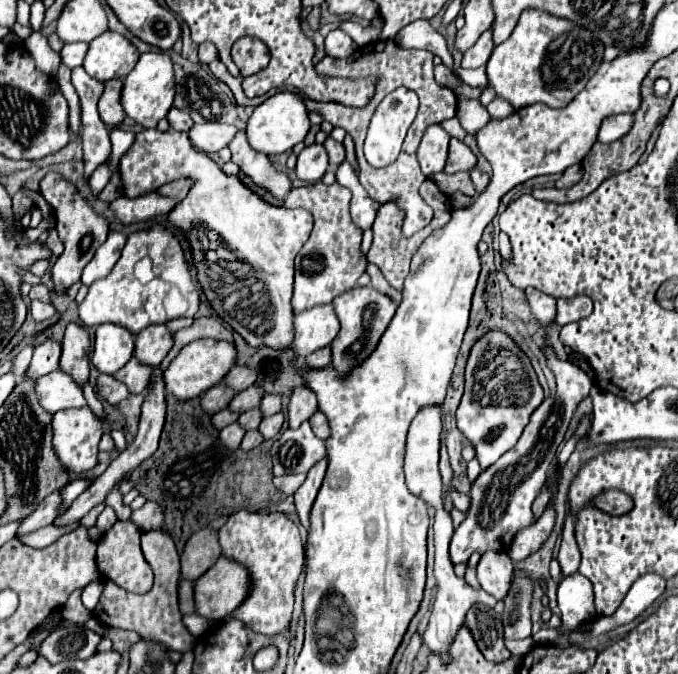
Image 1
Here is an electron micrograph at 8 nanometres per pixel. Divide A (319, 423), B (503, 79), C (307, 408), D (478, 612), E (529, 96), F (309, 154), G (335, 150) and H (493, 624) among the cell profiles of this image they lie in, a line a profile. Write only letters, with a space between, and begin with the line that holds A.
A
B E
C
D H
F
G

